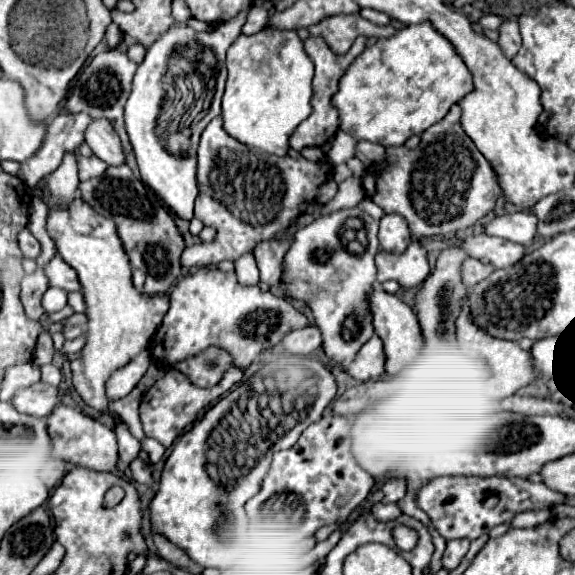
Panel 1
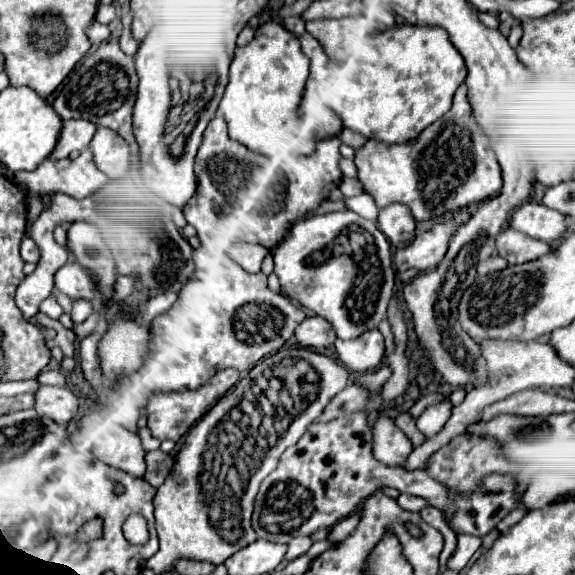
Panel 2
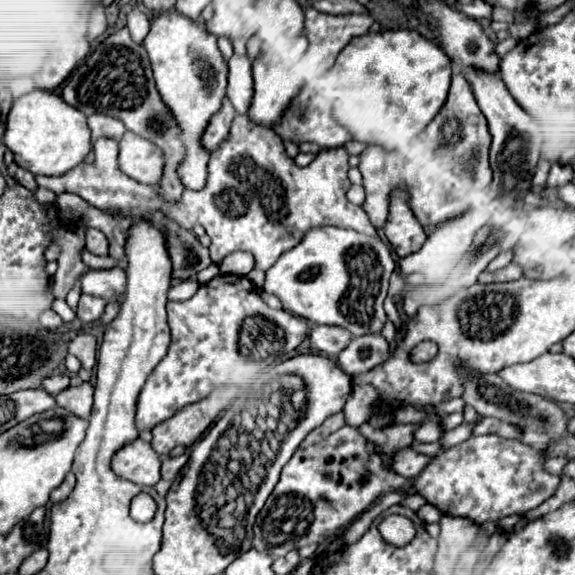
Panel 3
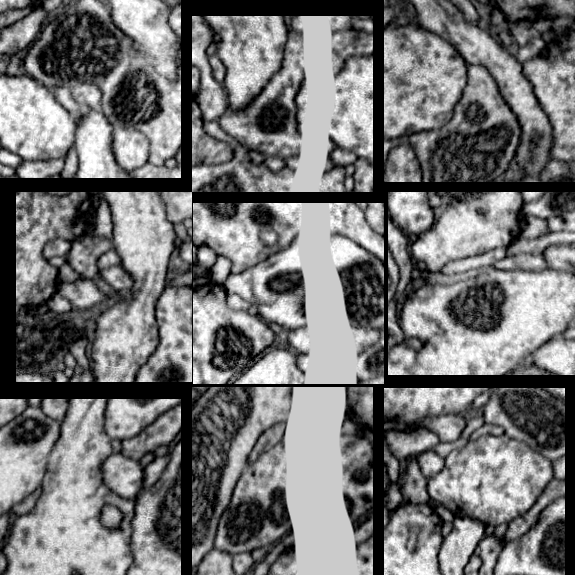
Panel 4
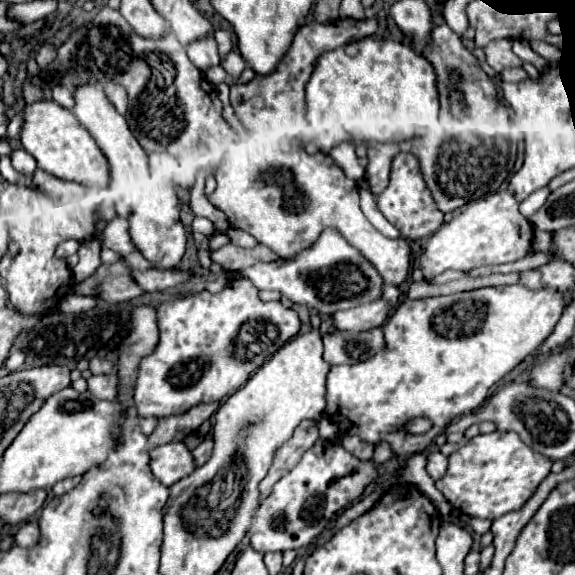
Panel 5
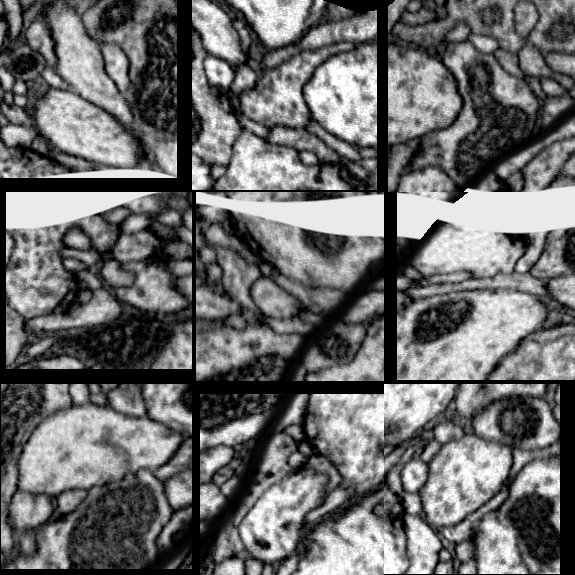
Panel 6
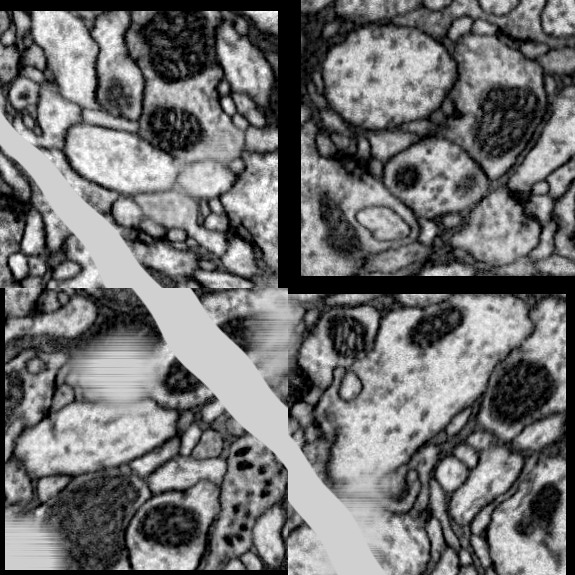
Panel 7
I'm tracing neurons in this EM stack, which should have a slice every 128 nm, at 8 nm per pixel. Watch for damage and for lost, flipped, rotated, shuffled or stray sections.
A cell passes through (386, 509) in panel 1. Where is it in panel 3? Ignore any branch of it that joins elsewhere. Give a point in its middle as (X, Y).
(429, 514)

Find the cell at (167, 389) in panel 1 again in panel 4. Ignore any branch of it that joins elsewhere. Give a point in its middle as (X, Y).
(163, 432)

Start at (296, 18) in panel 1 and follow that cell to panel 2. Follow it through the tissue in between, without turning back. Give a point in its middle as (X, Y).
(337, 7)

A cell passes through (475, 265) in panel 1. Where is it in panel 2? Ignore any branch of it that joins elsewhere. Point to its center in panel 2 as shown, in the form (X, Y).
(495, 263)

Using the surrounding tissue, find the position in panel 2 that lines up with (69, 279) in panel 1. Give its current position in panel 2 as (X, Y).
(65, 285)

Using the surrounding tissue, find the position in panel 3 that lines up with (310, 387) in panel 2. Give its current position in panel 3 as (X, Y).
(313, 398)

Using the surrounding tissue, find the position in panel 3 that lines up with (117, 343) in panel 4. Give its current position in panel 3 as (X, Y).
(126, 350)

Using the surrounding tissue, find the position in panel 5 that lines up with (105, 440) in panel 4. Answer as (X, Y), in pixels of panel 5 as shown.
(140, 424)

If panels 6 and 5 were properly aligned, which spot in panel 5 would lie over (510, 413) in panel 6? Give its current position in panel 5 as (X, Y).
(543, 420)

